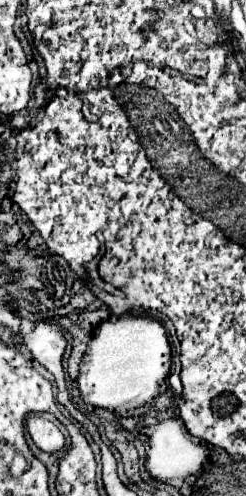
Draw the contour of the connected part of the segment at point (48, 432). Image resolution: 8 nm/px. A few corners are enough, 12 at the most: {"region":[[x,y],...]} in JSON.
{"region":[[29,416],[31,440],[45,452],[65,448],[61,430],[43,416]]}

